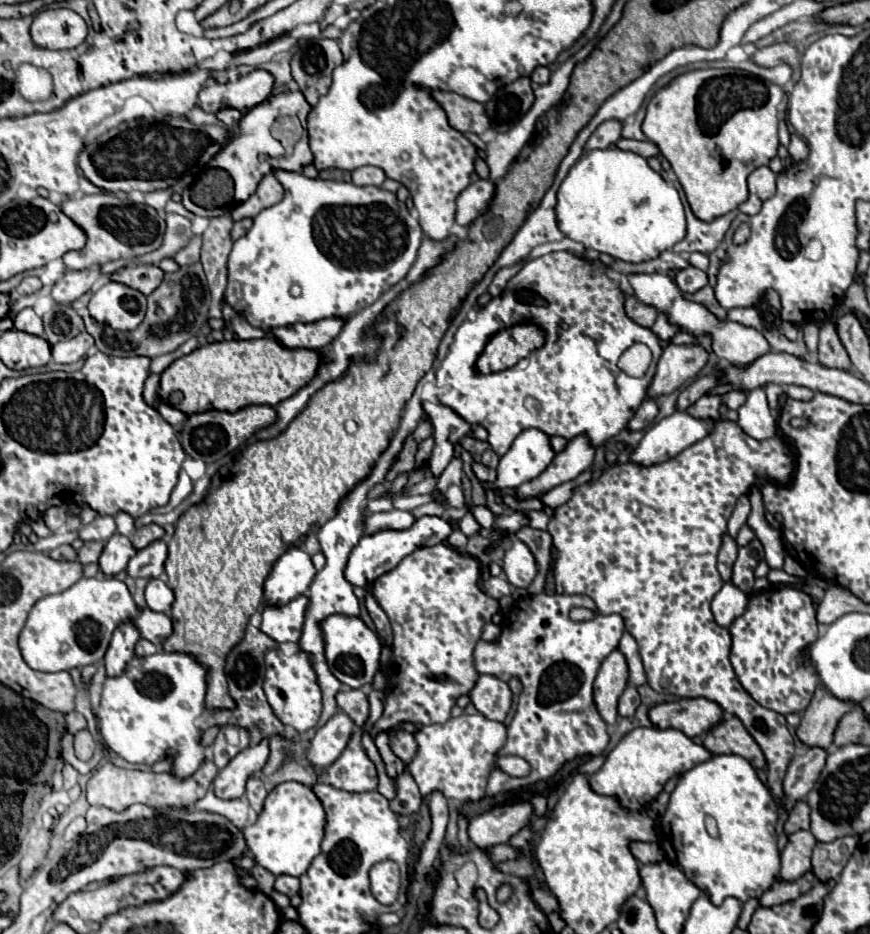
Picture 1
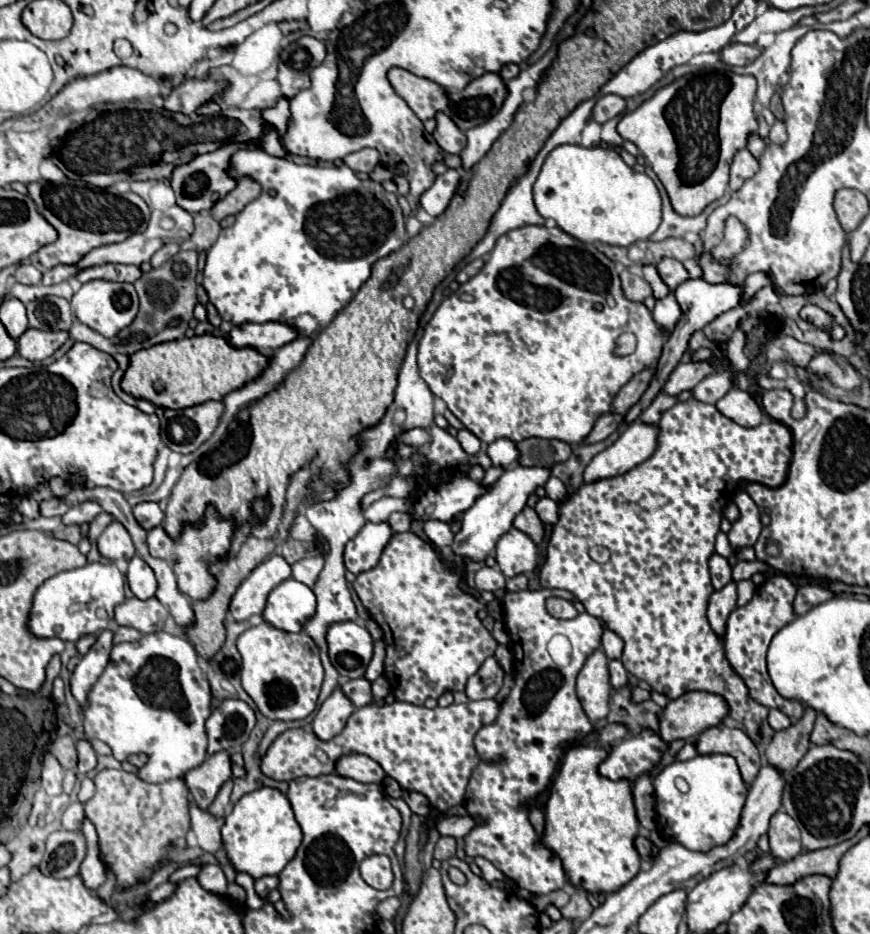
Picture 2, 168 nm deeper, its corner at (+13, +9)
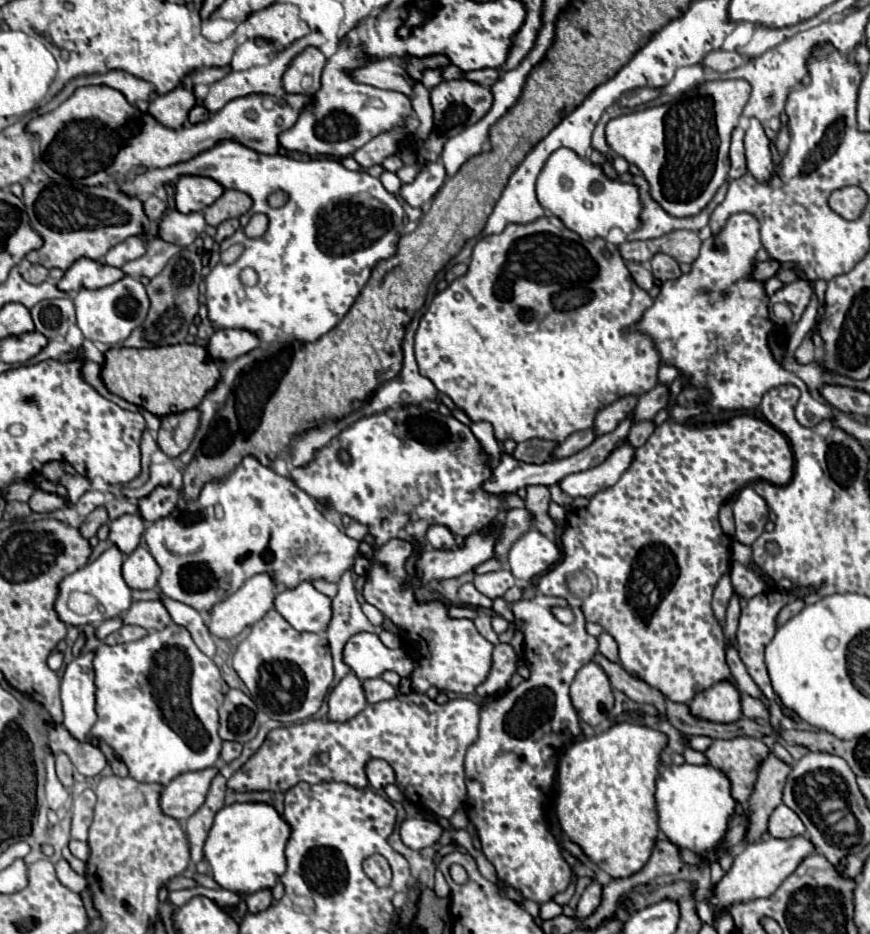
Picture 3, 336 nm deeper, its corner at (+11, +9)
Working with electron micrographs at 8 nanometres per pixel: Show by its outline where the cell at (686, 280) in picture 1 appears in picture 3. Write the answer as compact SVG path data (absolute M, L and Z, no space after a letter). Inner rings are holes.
M664 253L654 255L652 261L650 261L650 265L652 265L652 275L654 275L656 279L660 279L662 283L664 283L664 281L670 281L670 279L678 279L678 277L682 275L678 263L676 263L672 257L664 255Z

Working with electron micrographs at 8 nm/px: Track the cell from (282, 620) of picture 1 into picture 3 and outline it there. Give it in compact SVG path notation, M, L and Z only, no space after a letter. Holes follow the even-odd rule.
M302 581L296 589L280 591L274 607L296 631L324 633L332 619L330 603L330 597L316 591L312 583Z

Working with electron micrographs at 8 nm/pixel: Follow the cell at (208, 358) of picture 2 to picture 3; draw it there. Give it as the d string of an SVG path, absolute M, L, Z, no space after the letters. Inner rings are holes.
M190 343L154 349L108 349L100 377L106 389L134 405L142 405L156 417L194 409L220 379L220 363L206 363L206 349Z

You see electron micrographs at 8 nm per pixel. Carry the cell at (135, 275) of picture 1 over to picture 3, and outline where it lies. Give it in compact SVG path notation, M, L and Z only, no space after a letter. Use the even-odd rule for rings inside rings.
M78 259L66 273L64 277L56 283L56 287L64 293L78 291L82 287L86 289L100 289L106 285L112 285L120 281L124 273L116 267L92 261L92 259Z

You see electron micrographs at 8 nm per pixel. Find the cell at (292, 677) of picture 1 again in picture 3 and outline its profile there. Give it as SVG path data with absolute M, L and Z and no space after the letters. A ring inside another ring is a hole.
M270 609L234 653L234 671L246 683L250 697L270 719L294 723L312 717L334 679L330 643L326 635L296 631L276 609Z

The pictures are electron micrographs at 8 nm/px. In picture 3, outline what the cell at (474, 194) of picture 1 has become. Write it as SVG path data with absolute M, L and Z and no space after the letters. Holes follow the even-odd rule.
M440 161L426 163L418 171L418 175L416 175L416 179L412 183L402 183L398 195L408 205L422 207L424 203L428 203L436 195L436 191L442 187L444 179L446 179L446 171L444 171L444 167L442 167Z

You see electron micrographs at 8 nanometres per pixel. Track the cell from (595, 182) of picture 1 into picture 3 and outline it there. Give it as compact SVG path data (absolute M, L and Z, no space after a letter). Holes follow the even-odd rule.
M564 147L554 151L544 163L536 181L536 195L544 209L556 215L568 229L572 229L586 241L594 237L606 237L612 227L618 227L624 233L632 233L640 227L642 203L638 197L638 189L632 183L610 181L598 165L592 165L590 161ZM560 177L568 177L572 181L572 187L562 189Z

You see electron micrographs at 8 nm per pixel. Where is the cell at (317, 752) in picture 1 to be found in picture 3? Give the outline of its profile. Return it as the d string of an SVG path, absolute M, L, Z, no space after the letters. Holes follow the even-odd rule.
M350 671L330 693L328 697L328 719L332 721L348 721L354 715L358 715L358 711L362 711L368 701L362 689L362 681Z

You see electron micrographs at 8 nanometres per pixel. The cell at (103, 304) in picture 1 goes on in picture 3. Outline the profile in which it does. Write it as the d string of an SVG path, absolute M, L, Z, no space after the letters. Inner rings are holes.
M122 277L120 281L102 287L102 289L80 289L76 299L76 323L82 331L82 335L90 341L100 341L108 347L118 347L128 335L140 327L146 319L146 313L150 309L150 299L146 295L144 285L138 279Z

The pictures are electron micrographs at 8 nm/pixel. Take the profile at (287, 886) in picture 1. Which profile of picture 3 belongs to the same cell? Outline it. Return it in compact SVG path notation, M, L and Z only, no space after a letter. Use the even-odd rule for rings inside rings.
M262 889L262 891L258 891L258 893L246 895L244 901L246 901L246 907L248 907L250 913L258 913L258 911L264 911L266 907L270 907L272 893L270 893L268 889Z

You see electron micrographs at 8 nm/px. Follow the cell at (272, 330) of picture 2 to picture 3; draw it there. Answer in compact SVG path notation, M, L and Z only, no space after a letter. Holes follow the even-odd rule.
M218 329L206 345L206 361L220 361L220 363L228 363L248 351L252 351L254 347L258 347L258 337L250 331L242 331L242 329Z

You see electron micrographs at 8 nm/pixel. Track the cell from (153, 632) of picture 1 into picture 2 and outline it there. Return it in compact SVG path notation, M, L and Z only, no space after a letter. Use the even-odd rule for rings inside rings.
M136 597L126 599L120 607L116 607L116 615L114 615L118 625L134 627L144 635L162 631L166 617L168 617L168 611L156 597L146 601Z

